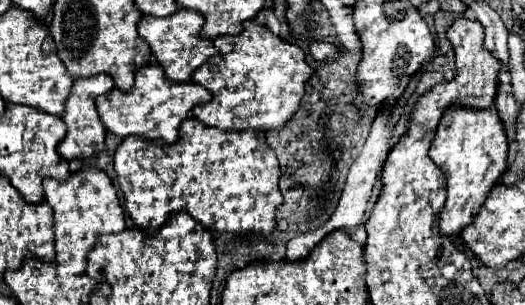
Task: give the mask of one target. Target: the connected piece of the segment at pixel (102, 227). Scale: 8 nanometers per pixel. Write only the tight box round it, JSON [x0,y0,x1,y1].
[43,168,125,274]

